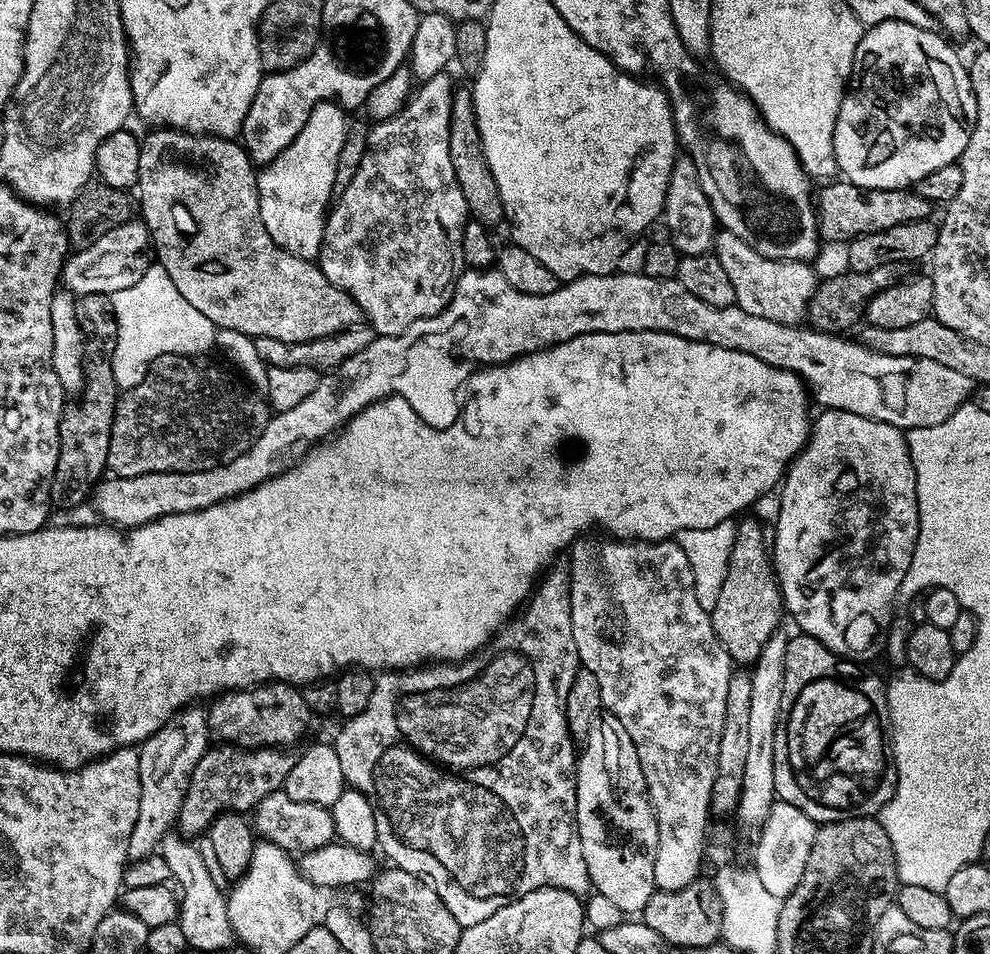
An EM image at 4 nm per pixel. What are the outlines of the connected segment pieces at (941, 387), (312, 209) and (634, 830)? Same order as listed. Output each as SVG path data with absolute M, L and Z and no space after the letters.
M465 270L461 272L456 283L456 293L451 302L436 316L422 318L414 322L401 336L376 336L366 346L366 350L358 350L354 358L346 358L340 367L321 375L314 394L309 394L299 406L291 410L282 410L269 415L268 425L263 434L234 462L223 464L201 472L163 472L162 474L142 474L138 478L122 478L112 476L101 479L90 493L90 504L96 507L101 521L121 530L131 530L160 520L170 514L186 514L206 510L223 500L240 496L250 489L258 487L262 482L282 474L287 468L299 462L309 450L323 444L343 429L362 410L388 396L401 396L410 402L413 412L421 420L433 426L448 428L458 415L459 388L396 388L396 380L400 380L400 372L404 372L404 356L408 356L408 364L412 360L432 360L432 352L436 356L452 356L456 360L456 368L452 368L452 380L460 380L460 376L471 376L473 372L493 364L507 364L525 356L527 352L537 352L543 348L552 348L556 344L566 342L570 338L578 338L582 334L595 332L633 332L634 330L650 330L678 334L678 338L706 342L714 346L722 346L726 350L742 350L742 354L754 354L762 362L775 368L785 368L804 381L811 399L821 405L821 409L842 410L850 414L862 414L862 418L870 418L878 422L886 422L890 426L907 430L909 428L925 428L938 426L938 422L946 422L954 410L969 403L974 391L974 382L966 378L966 374L958 374L958 370L950 370L950 366L942 366L942 362L934 362L926 358L910 358L909 356L891 356L864 347L863 343L854 344L840 334L817 332L811 327L793 326L770 322L770 318L758 318L754 314L746 314L746 310L738 307L715 308L706 306L699 298L694 298L686 286L676 279L659 280L645 276L643 272L615 271L611 276L580 276L577 280L561 283L554 294L522 294L502 278L498 270Z
M335 102L319 104L312 111L306 126L282 150L280 160L284 164L284 236L287 247L302 249L304 259L315 261L324 241L324 222L328 218L334 197L334 174L338 170L338 154L350 127L349 113Z
M601 711L594 722L590 722L590 734L582 741L582 751L576 761L576 825L582 842L582 858L586 858L586 870L593 889L606 894L606 898L626 914L643 913L646 902L650 902L658 890L654 882L658 826L634 742L630 742L630 734L626 734L622 722L609 712Z

